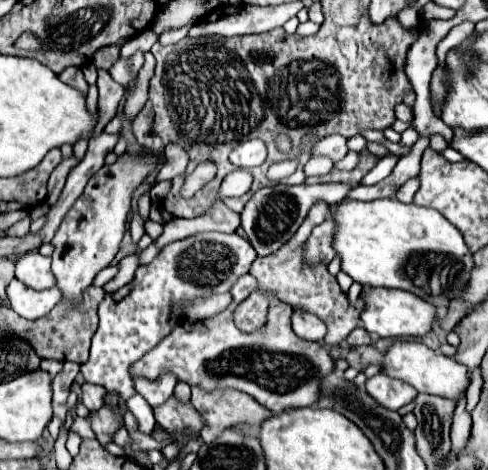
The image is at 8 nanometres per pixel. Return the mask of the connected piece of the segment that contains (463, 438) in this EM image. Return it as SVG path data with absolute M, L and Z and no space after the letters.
M461 394L461 398L457 400L457 408L453 414L453 424L451 424L451 442L453 442L453 450L461 450L465 448L465 442L469 440L469 430L471 430L471 416L467 412L467 398L465 394Z

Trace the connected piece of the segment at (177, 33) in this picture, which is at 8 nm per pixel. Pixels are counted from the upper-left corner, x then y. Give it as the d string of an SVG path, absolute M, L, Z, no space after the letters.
M195 20L191 22L191 24L187 24L185 28L179 28L179 30L167 30L167 32L163 32L161 36L159 36L159 42L161 44L175 44L175 42L179 42L181 38L185 38L187 36L187 32L189 32L189 28L195 24Z

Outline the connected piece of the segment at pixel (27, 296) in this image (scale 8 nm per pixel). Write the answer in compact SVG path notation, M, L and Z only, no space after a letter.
M15 278L7 286L7 298L9 298L9 306L21 318L37 320L37 318L41 318L53 310L53 306L61 300L61 292L57 288L33 290Z

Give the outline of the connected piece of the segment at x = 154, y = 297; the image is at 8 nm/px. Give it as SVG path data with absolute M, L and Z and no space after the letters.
M201 232L167 244L151 264L137 268L133 282L125 286L123 298L119 298L117 304L115 294L107 294L105 302L101 302L99 328L91 342L91 356L89 362L81 366L85 382L99 384L107 392L131 398L136 390L129 366L181 322L183 300L211 292L229 292L229 286L233 286L241 274L249 272L255 258L257 252L253 246L235 232Z

